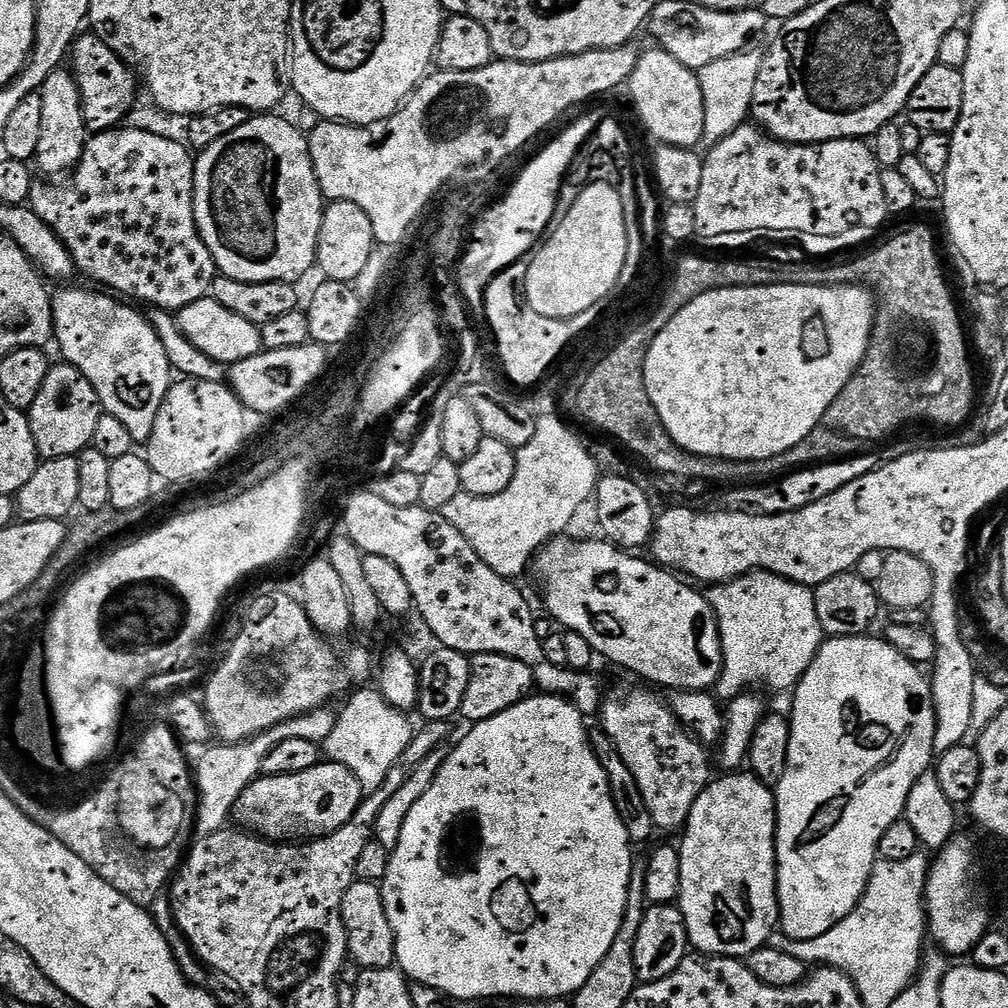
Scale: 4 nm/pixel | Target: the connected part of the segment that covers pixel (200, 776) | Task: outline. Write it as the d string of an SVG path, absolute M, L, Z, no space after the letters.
M325 706L316 708L312 712L304 712L300 716L290 718L286 723L280 724L276 728L272 728L269 732L261 732L260 735L252 737L251 740L245 740L242 744L226 744L217 743L217 748L208 746L203 749L204 752L200 756L200 761L194 764L194 784L198 789L198 815L194 825L194 832L197 837L209 836L211 832L221 831L225 827L224 824L233 815L238 798L242 794L242 790L246 790L246 786L250 786L252 781L261 775L264 760L270 754L270 750L274 750L274 746L278 746L284 740L290 738L306 738L306 742L314 742L323 745L330 738L330 730L334 730L336 725L337 713L331 712L331 707Z

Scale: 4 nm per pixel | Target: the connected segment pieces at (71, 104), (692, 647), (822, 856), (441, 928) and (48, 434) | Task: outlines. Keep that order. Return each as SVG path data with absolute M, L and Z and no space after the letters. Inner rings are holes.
M61 66L53 70L50 78L46 78L38 95L42 98L42 130L38 134L38 150L34 164L37 169L40 167L48 175L45 177L60 178L71 173L76 163L80 161L82 150L87 146L90 135L84 126L78 82L67 67Z
M557 538L549 540L534 557L534 572L540 575L540 584L544 587L544 604L548 607L548 612L564 627L568 632L577 632L590 642L593 653L597 657L605 656L612 664L617 664L620 668L625 668L628 672L633 672L636 676L641 676L641 681L649 685L660 688L672 688L676 692L708 692L715 689L716 683L720 681L722 674L722 642L720 641L720 631L716 615L711 606L708 605L708 597L703 591L695 592L691 588L691 583L685 582L677 573L653 562L651 559L639 560L639 555L631 551L618 548L607 539L600 540L564 540L568 538Z
M876 634L862 636L838 636L825 639L820 645L818 654L806 670L791 693L792 712L790 711L790 750L786 758L786 774L774 786L776 798L776 899L780 906L778 917L779 931L792 940L813 940L826 930L830 930L842 918L846 918L856 909L856 903L868 885L872 868L878 863L878 853L882 834L895 822L904 816L904 807L910 790L924 771L931 769L934 764L934 730L936 729L936 715L932 701L932 685L929 677L922 673L921 665L910 662L906 654L898 654L894 646Z
M533 694L528 699L510 706L510 710L502 710L502 714L494 714L494 718L475 721L469 727L472 729L461 738L460 745L449 751L446 762L438 770L430 790L426 790L426 794L422 794L422 798L418 798L418 803L410 809L410 814L402 825L402 838L398 838L398 846L390 854L390 866L386 870L386 878L380 884L380 893L386 906L386 918L390 918L390 926L394 930L394 938L396 939L396 964L400 971L408 977L409 981L425 984L434 990L445 992L454 1000L483 1000L488 1002L491 1001L491 996L508 996L507 998L517 1000L558 1000L575 994L584 985L586 978L590 978L590 974L594 974L598 962L602 962L602 958L606 958L606 950L610 950L610 946L614 946L614 938L618 938L618 930L622 926L622 918L626 910L628 887L632 881L634 871L634 865L632 865L634 845L631 838L626 834L626 826L622 826L622 818L618 814L618 806L612 797L610 782L606 778L606 770L602 766L602 762L598 762L596 749L593 748L590 739L590 728L584 725L584 720L586 720L585 713L579 712L571 700L563 696ZM444 844L452 844L453 852L458 855L445 854L442 851Z
M63 362L53 363L46 374L46 382L42 382L42 390L38 390L38 398L26 410L30 434L34 434L34 446L37 457L41 461L67 456L79 456L80 451L91 445L94 429L98 426L98 418L102 415L100 399L92 383L74 366Z

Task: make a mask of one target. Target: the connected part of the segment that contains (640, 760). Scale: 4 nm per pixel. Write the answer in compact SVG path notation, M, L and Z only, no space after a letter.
M651 687L628 688L625 692L616 692L612 700L605 699L598 713L599 727L614 742L618 754L622 754L622 762L630 766L630 774L634 774L634 782L638 782L638 790L642 790L642 799L650 810L650 818L654 818L657 829L662 833L683 829L690 818L691 807L698 801L698 796L710 783L708 776L709 749L696 739L689 729L681 724L672 713L671 707L655 696Z

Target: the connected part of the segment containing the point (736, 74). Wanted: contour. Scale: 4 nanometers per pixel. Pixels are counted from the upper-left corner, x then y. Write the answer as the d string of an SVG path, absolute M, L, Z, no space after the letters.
M756 50L739 52L730 58L718 58L718 62L710 62L710 66L699 69L702 86L702 102L706 106L706 122L704 123L705 145L711 146L722 142L726 134L734 134L749 119L754 98L754 82L758 82L761 53Z

